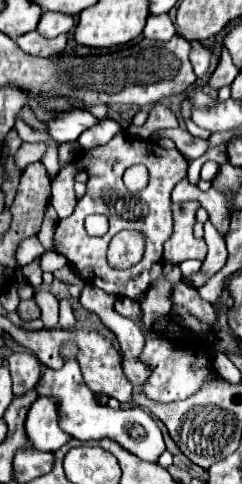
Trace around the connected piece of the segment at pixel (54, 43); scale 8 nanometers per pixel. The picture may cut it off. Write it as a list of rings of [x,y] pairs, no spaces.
[[[30,31],[22,37],[16,39],[16,45],[28,53],[28,55],[36,55],[36,57],[56,57],[64,51],[66,47],[66,41],[68,41],[68,35],[60,35],[60,37],[54,37],[54,39],[46,39],[42,37],[38,31]]]

